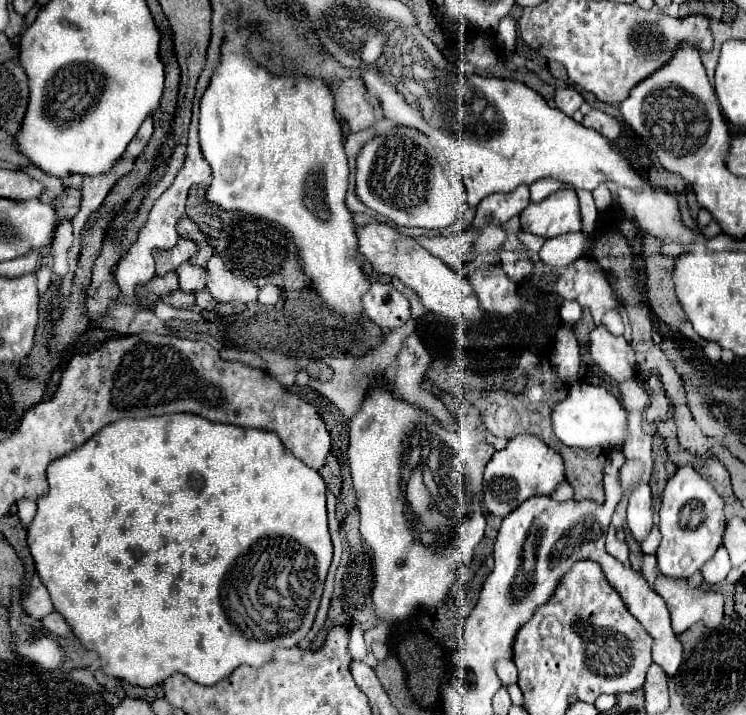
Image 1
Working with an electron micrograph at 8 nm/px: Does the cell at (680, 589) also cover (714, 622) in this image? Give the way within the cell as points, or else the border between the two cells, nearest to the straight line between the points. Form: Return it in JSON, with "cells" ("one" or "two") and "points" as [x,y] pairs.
{"cells":"one","points":[[711,610]]}

